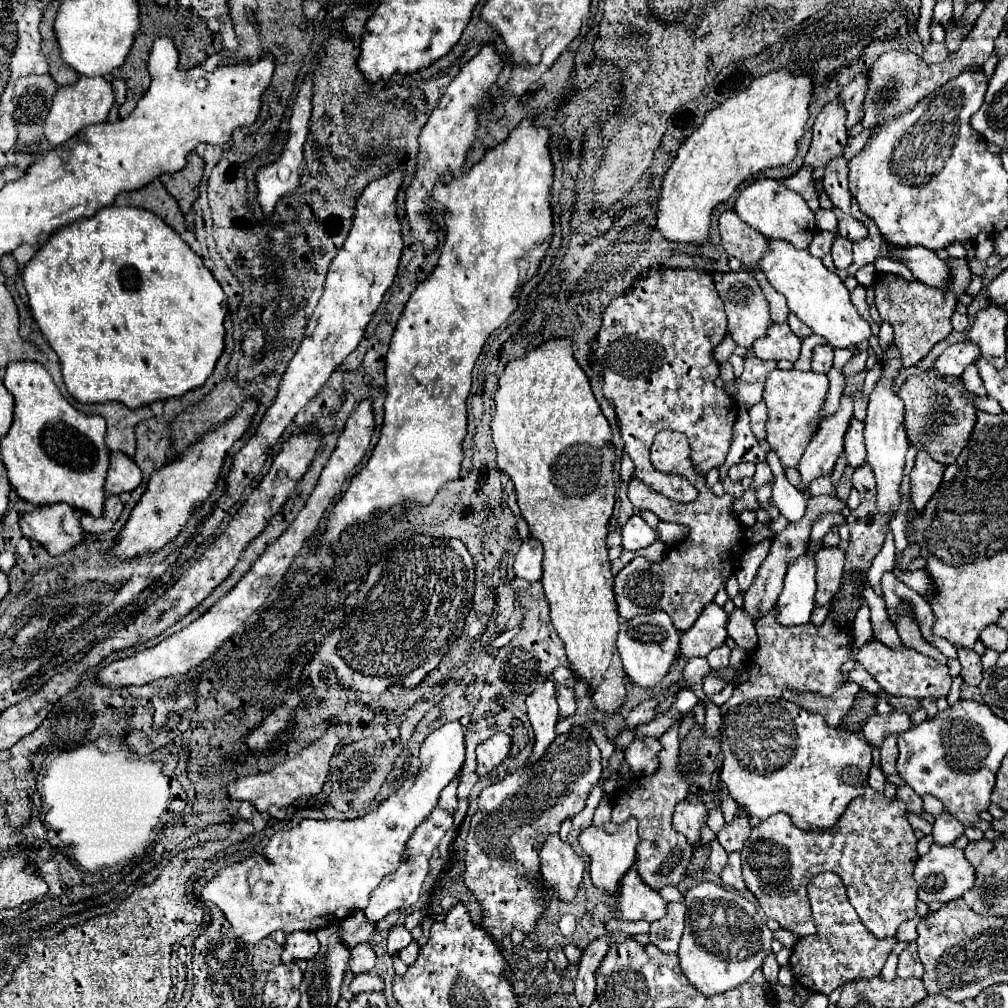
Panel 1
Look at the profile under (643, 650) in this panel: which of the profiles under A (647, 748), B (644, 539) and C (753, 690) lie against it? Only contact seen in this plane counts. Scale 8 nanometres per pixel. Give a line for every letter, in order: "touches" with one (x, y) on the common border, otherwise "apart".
A: apart
B: apart
C: apart

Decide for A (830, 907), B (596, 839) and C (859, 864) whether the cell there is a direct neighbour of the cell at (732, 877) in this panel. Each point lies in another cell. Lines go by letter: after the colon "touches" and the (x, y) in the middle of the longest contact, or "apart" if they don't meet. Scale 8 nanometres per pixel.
A: apart
B: apart
C: touches (742, 871)

